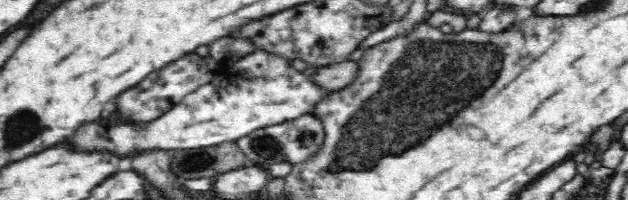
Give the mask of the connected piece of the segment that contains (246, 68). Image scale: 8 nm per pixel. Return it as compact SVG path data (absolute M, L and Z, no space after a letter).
M255 48L249 52L249 55L241 56L241 59L237 59L235 63L220 67L211 77L209 83L203 83L195 91L185 95L179 103L176 103L167 113L155 121L138 124L139 128L135 128L135 126L111 122L109 119L105 123L103 123L103 119L97 119L97 121L81 127L81 131L77 131L75 137L71 137L69 140L75 139L81 148L116 148L124 158L137 152L138 149L177 150L212 147L224 142L237 141L264 127L281 125L292 122L302 115L309 115L321 102L328 101L331 98L331 93L333 90L324 87L324 84L319 80L295 69L291 65L291 59L276 52Z

